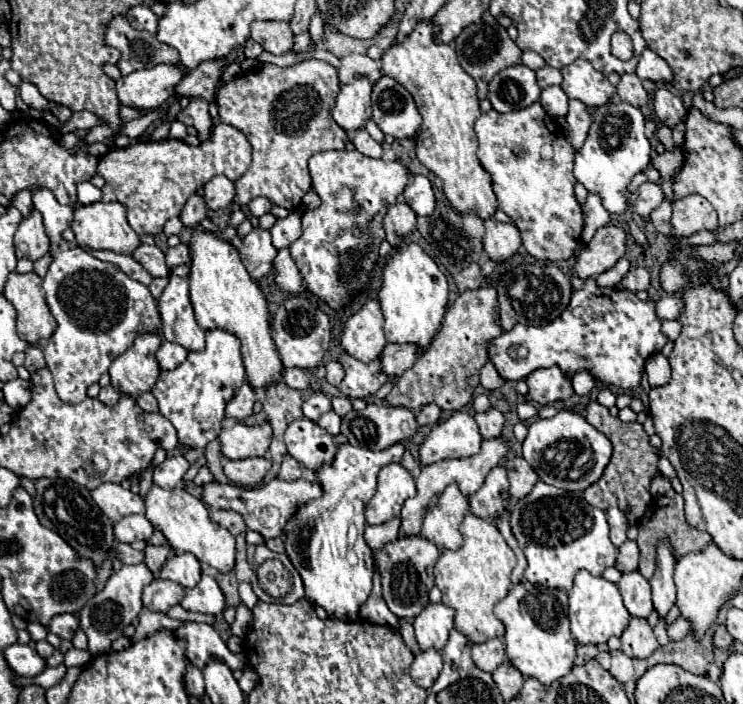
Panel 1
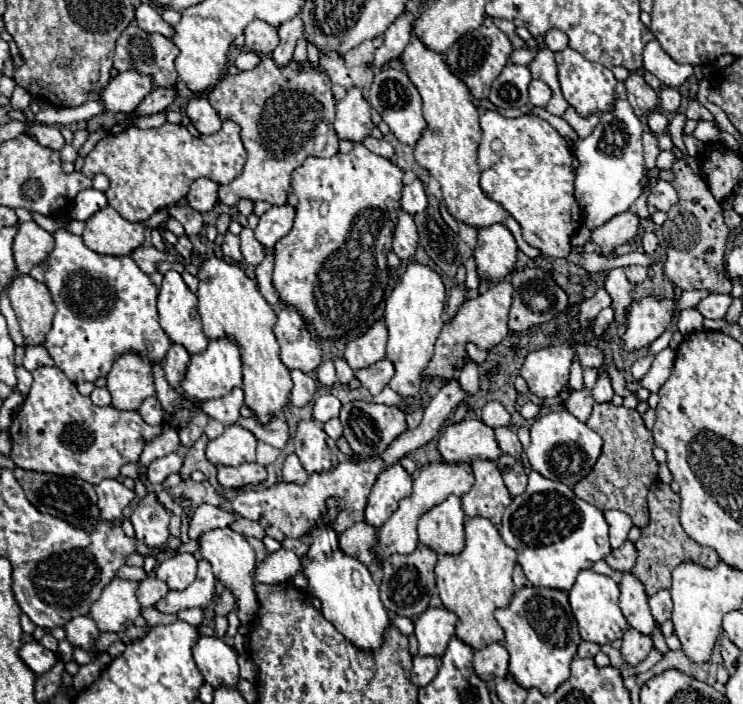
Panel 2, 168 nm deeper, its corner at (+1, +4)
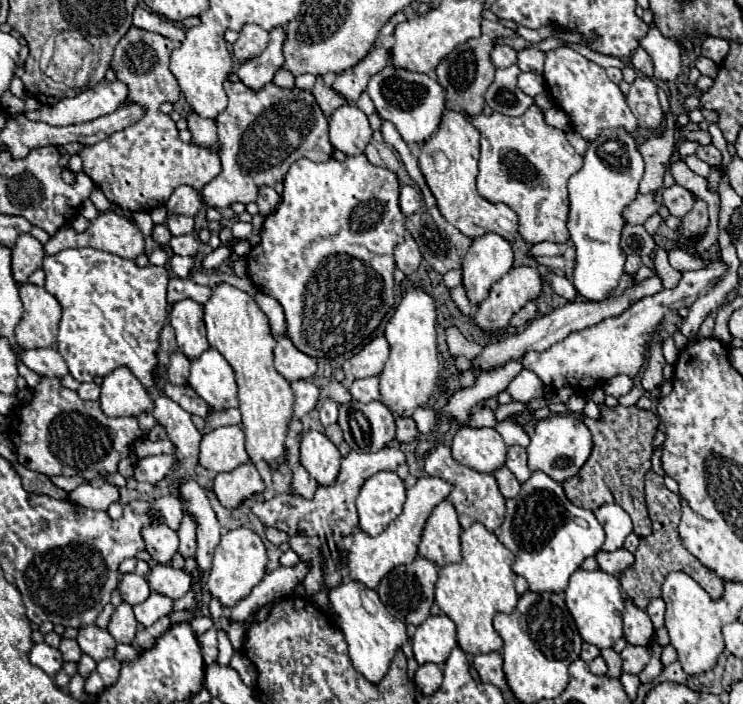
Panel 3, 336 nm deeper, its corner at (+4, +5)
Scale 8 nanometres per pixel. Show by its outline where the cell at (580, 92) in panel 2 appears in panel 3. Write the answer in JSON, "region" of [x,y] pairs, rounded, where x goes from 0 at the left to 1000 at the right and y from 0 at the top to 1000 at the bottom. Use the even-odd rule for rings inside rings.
{"region":[[[748,68],[735,74],[732,111],[740,128],[743,142],[762,159],[775,188],[783,190],[786,199],[802,199],[813,182],[840,182],[853,190],[859,185],[859,170],[848,159],[840,134],[834,125],[816,108],[816,99],[770,68]]]}

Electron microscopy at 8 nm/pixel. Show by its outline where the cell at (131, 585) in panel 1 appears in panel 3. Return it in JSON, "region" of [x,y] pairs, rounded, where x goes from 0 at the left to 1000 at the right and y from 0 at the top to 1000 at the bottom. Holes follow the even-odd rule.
{"region":[[[164,855],[148,886],[145,886],[145,898],[153,903],[156,912],[162,915],[178,915],[180,912],[180,903],[183,903],[183,881],[180,881],[180,872],[178,872],[178,861]]]}

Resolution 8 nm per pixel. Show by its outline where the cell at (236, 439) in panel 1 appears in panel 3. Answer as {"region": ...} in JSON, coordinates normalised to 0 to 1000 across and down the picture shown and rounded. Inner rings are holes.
{"region":[[[299,605],[280,611],[269,628],[269,659],[283,670],[310,670],[336,651],[328,639],[328,611],[323,605]]]}

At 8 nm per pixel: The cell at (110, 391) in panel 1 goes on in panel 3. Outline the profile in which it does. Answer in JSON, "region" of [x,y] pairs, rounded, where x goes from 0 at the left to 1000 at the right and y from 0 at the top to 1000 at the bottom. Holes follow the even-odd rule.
{"region":[[[116,543],[116,545],[108,545],[105,551],[105,563],[110,568],[132,568],[135,563],[135,548],[129,543]]]}

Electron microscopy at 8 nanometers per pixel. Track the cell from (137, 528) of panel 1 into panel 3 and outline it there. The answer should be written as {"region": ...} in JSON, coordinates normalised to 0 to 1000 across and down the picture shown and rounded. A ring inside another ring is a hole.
{"region":[[[210,744],[202,750],[191,753],[194,770],[197,770],[197,781],[202,784],[205,795],[215,798],[215,801],[226,801],[231,795],[231,790],[240,784],[240,761],[234,753],[223,750],[223,744]]]}

